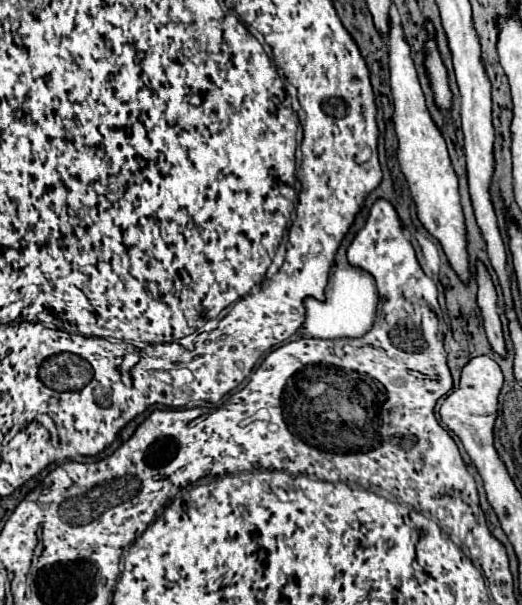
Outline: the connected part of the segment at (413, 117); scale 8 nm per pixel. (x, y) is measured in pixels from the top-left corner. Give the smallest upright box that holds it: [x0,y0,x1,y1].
[388,23,470,281]

